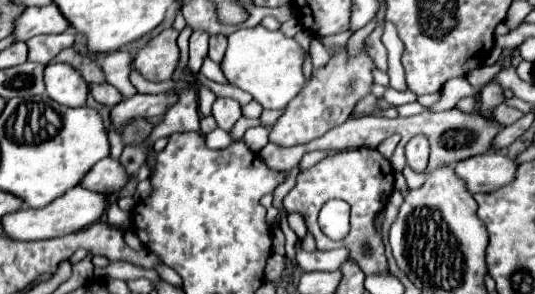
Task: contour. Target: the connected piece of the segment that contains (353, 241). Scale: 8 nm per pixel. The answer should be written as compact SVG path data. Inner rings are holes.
M357 148L353 152L337 154L333 158L325 158L319 164L301 170L297 176L295 188L283 198L283 204L287 212L299 212L305 214L307 228L313 232L317 248L319 250L333 250L347 246L351 250L349 258L353 258L365 274L375 274L387 270L387 260L383 254L383 242L381 236L373 230L373 218L385 208L385 200L393 190L393 168L387 158L383 158L375 148ZM339 198L345 200L351 206L351 230L361 230L357 236L345 236L343 240L335 242L329 240L327 236L319 236L319 224L317 224L317 214L321 206L331 200ZM363 246L369 246L369 252L363 252Z

